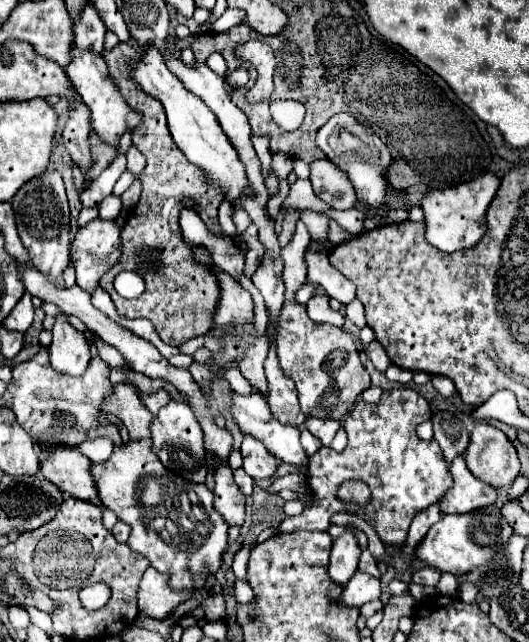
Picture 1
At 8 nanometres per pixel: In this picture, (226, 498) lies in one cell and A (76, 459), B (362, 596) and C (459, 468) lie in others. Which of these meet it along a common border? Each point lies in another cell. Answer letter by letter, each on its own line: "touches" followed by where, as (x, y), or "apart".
A: apart
B: apart
C: apart

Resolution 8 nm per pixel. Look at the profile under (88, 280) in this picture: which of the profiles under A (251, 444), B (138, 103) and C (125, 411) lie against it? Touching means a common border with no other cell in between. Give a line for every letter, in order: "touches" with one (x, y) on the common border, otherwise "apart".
A: apart
B: touches (118, 262)
C: apart

